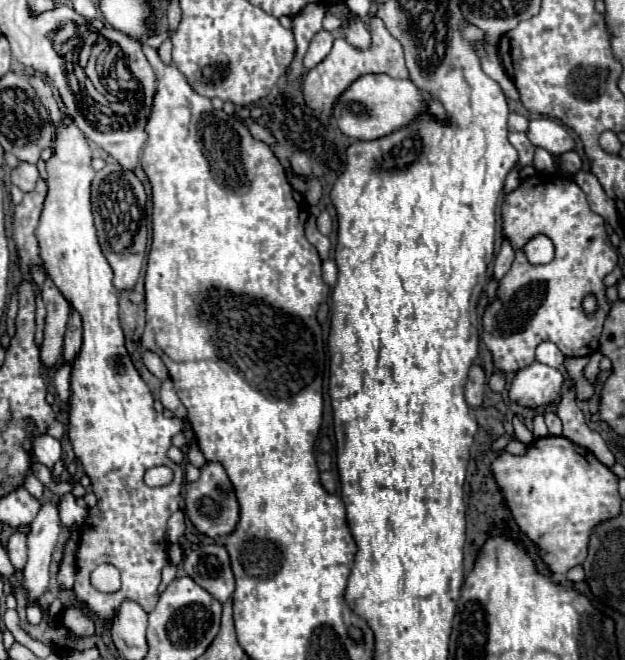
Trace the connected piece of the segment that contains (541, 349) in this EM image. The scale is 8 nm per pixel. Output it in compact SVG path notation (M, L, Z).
M549 341L541 343L541 345L537 347L537 353L535 353L535 355L537 355L535 359L537 359L539 363L549 365L549 367L553 367L553 369L559 369L559 367L563 365L563 361L565 361L563 353L555 347L555 343L549 343Z

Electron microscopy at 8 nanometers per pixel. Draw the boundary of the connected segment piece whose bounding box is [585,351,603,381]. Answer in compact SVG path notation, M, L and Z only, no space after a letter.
M599 351L591 355L591 361L589 361L587 369L585 369L585 377L587 377L589 381L595 381L595 377L599 375L599 361L601 361L601 357L603 357L603 355L601 355Z

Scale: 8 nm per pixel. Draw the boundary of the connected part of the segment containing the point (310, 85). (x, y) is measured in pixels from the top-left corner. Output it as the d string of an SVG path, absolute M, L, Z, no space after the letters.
M377 15L369 17L369 33L371 33L371 45L367 49L357 49L357 47L349 45L345 39L335 39L329 57L325 57L319 65L315 65L305 75L307 107L311 107L315 111L315 115L319 115L319 119L327 121L335 99L343 93L343 87L349 87L359 75L386 73L398 79L409 77L407 67L405 67L405 59L403 59L401 43L385 29L385 23Z

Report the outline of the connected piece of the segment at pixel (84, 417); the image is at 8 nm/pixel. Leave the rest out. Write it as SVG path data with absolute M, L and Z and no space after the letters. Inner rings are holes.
M63 119L61 127L57 129L55 139L55 155L47 161L47 185L49 193L45 199L43 215L37 227L37 239L41 249L41 259L45 263L47 275L55 281L59 291L65 295L65 299L81 313L83 317L83 347L79 355L73 361L73 373L71 373L71 405L68 411L67 433L71 439L71 445L75 449L75 457L79 459L83 471L91 479L93 493L97 495L97 505L87 513L85 523L81 525L79 533L79 549L75 557L75 599L83 605L87 605L99 619L113 621L113 617L119 611L119 605L125 599L131 599L139 603L147 613L155 609L159 601L159 585L161 585L161 569L169 565L167 557L167 519L171 513L179 509L181 501L181 487L185 471L181 465L173 463L167 457L167 451L171 447L171 437L175 437L183 427L179 419L167 419L153 409L153 395L147 387L147 383L139 377L135 365L131 363L131 357L125 349L123 331L119 325L117 315L117 291L111 283L113 271L101 253L97 231L93 225L91 215L91 179L95 177L95 171L91 167L91 149L79 127L71 119ZM167 465L173 469L175 479L165 487L147 487L143 481L143 475L149 467ZM111 563L121 571L121 589L115 593L101 593L97 591L89 575L91 571L101 565Z

